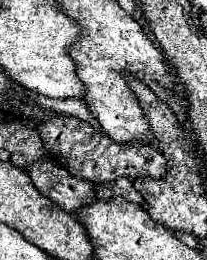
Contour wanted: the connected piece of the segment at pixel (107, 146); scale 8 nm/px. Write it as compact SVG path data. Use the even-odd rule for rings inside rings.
M58 114L58 118L54 118L46 124L38 124L36 130L42 134L44 148L76 178L82 178L82 180L88 180L94 184L102 184L108 180L116 180L120 176L126 176L130 180L166 176L166 160L164 160L162 152L158 152L156 148L116 144L110 136L92 132L92 128L86 122L76 120L72 116Z

